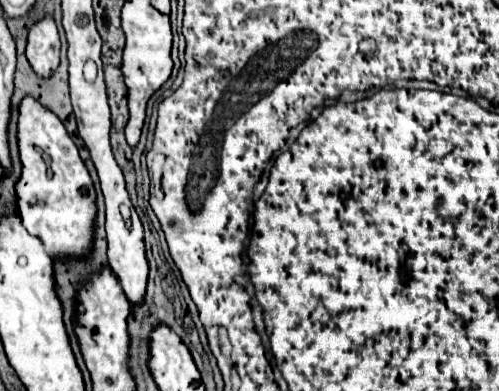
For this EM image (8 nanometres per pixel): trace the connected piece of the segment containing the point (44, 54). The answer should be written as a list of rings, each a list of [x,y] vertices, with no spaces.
[[[45,18],[31,26],[27,40],[27,60],[39,78],[51,78],[51,74],[59,68],[59,54],[61,42],[55,22]]]

